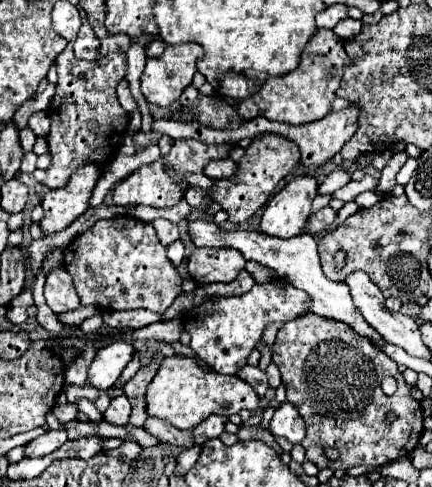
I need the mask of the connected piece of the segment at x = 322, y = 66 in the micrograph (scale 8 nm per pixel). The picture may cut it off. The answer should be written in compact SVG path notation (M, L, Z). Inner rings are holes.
M319 29L313 35L313 39L307 43L299 67L283 77L269 77L257 95L243 99L239 103L237 113L245 121L257 115L267 117L269 121L279 121L279 123L289 123L289 125L303 125L303 123L319 121L327 113L331 113L331 103L335 99L335 91L339 89L339 81L347 65L351 65L351 59L347 57L343 49L343 41L333 31Z

